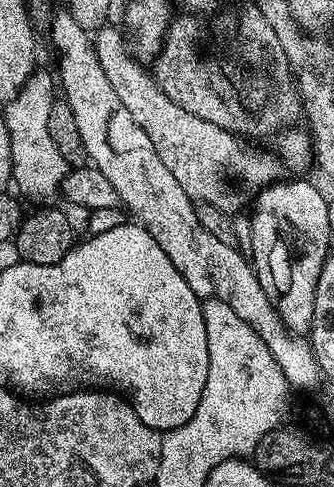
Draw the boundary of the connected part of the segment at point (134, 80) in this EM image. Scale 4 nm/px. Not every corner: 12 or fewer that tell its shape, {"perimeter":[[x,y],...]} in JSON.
{"perimeter":[[120,27],[93,43],[112,89],[193,202],[235,216],[284,177],[278,153],[187,112]]}

